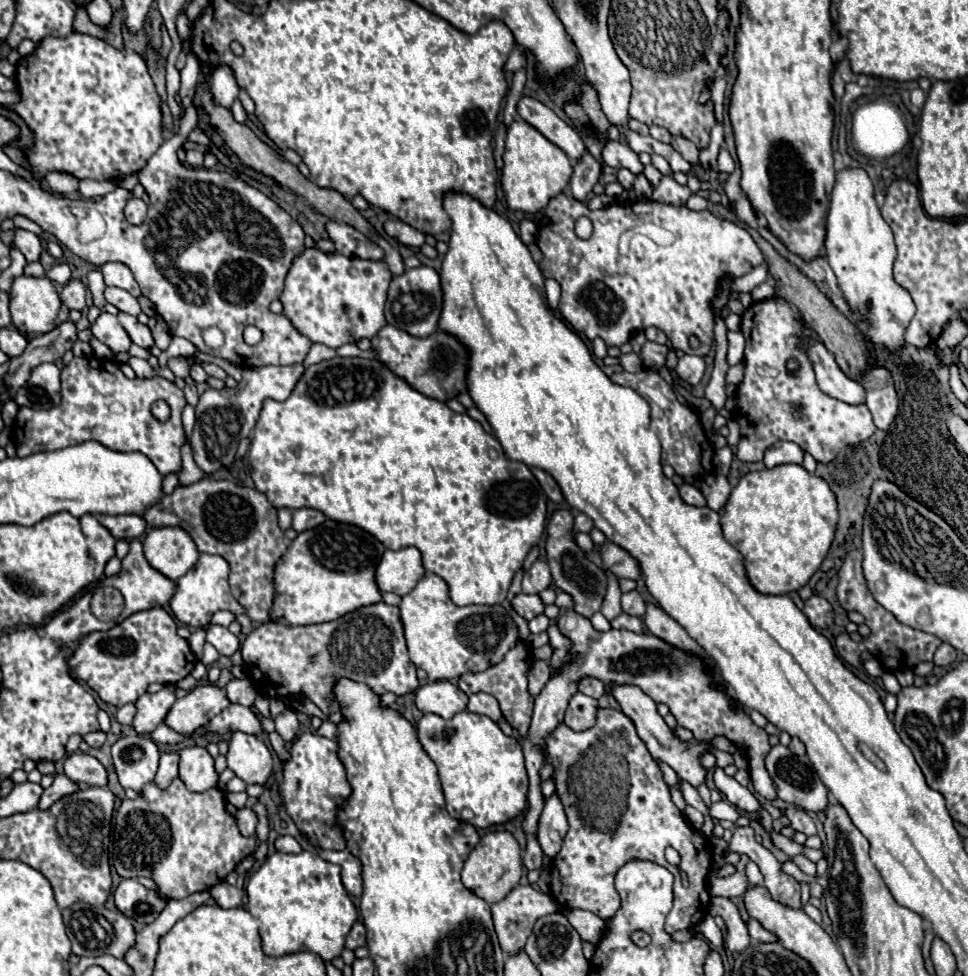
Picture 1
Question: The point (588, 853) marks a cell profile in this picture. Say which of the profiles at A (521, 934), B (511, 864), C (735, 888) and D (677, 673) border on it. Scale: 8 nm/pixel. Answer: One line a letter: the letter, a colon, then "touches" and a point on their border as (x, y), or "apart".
A: touches (555, 901)
B: apart
C: touches (707, 883)
D: touches (545, 740)

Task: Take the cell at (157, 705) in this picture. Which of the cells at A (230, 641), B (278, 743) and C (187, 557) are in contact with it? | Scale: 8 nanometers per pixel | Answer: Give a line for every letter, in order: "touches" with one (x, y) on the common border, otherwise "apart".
A: apart
B: apart
C: apart

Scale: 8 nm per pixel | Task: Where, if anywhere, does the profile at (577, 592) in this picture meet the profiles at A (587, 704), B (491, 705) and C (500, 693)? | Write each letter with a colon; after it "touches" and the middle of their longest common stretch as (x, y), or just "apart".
A: apart
B: apart
C: apart

